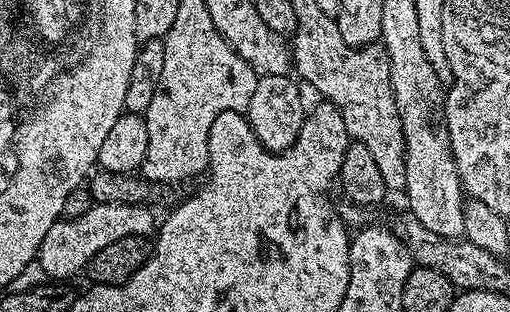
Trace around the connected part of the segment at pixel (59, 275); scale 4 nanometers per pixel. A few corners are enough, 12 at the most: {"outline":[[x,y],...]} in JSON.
{"outline":[[94,202],[61,217],[37,262],[67,281],[94,253],[127,236],[152,236],[144,204]]}

